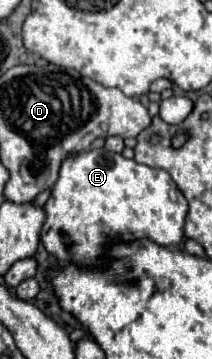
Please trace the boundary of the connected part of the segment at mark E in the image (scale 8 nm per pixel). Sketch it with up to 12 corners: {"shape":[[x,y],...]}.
{"shape":[[105,148],[63,162],[41,242],[61,266],[183,240],[165,170]]}

